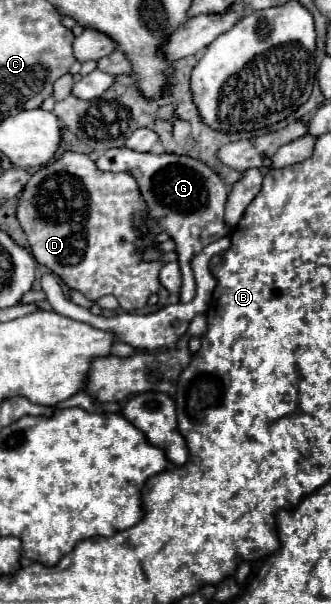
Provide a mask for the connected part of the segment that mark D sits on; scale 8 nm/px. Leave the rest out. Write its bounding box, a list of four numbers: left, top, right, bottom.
[17,152,163,312]

